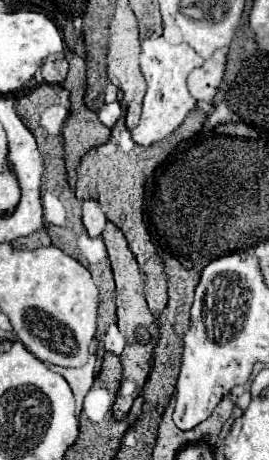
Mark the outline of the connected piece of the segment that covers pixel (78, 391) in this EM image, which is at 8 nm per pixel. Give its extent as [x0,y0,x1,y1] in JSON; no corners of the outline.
[52,355,95,416]

